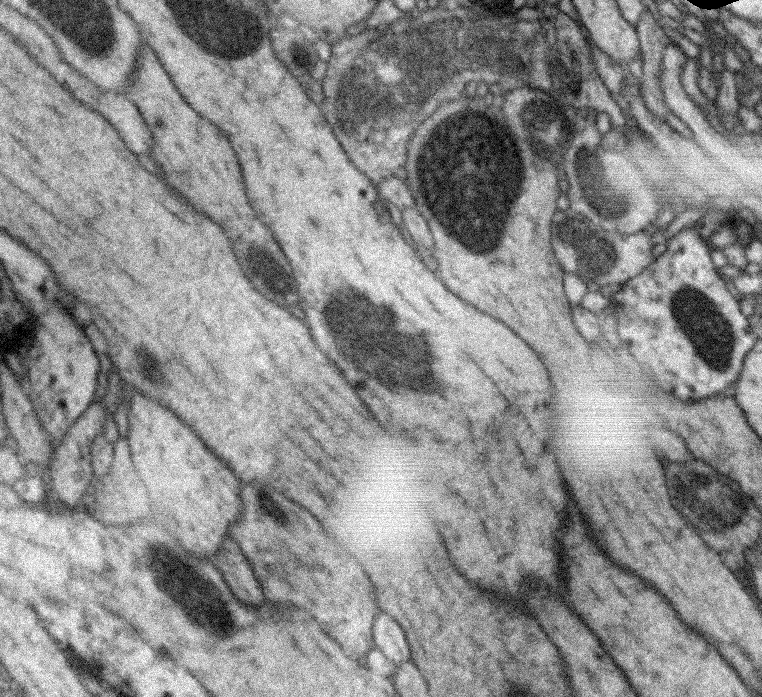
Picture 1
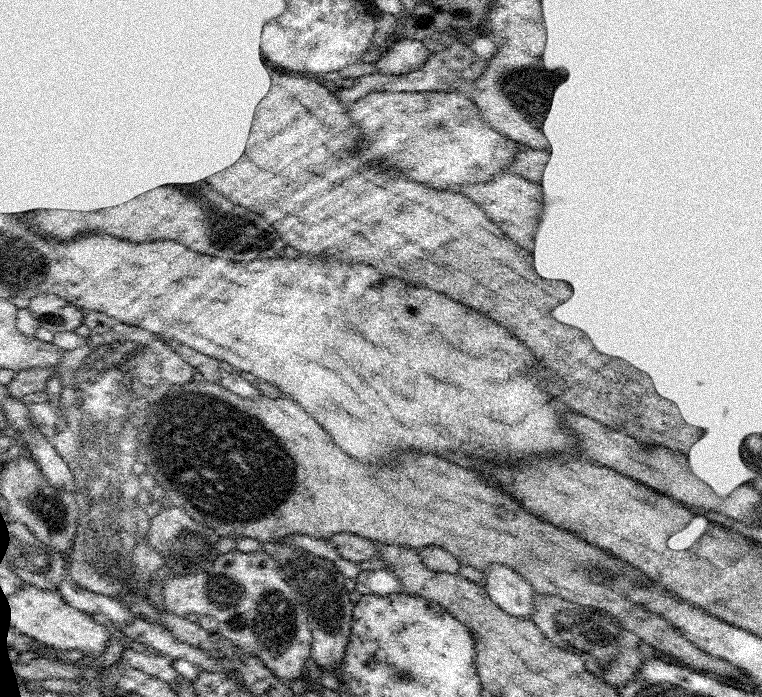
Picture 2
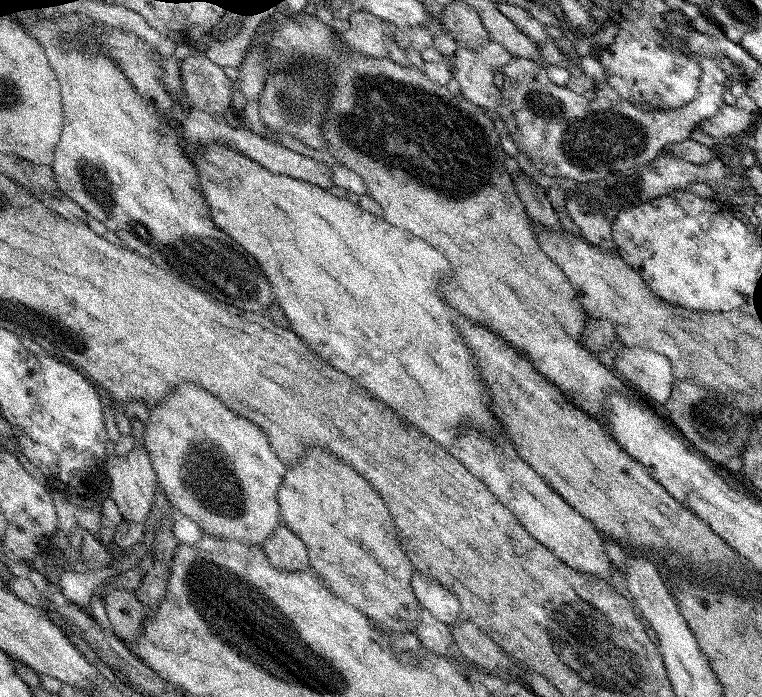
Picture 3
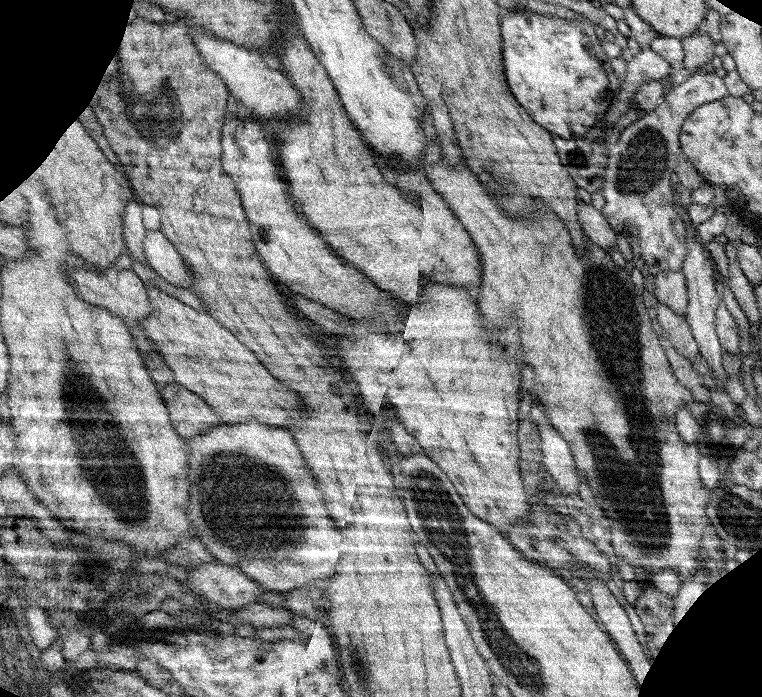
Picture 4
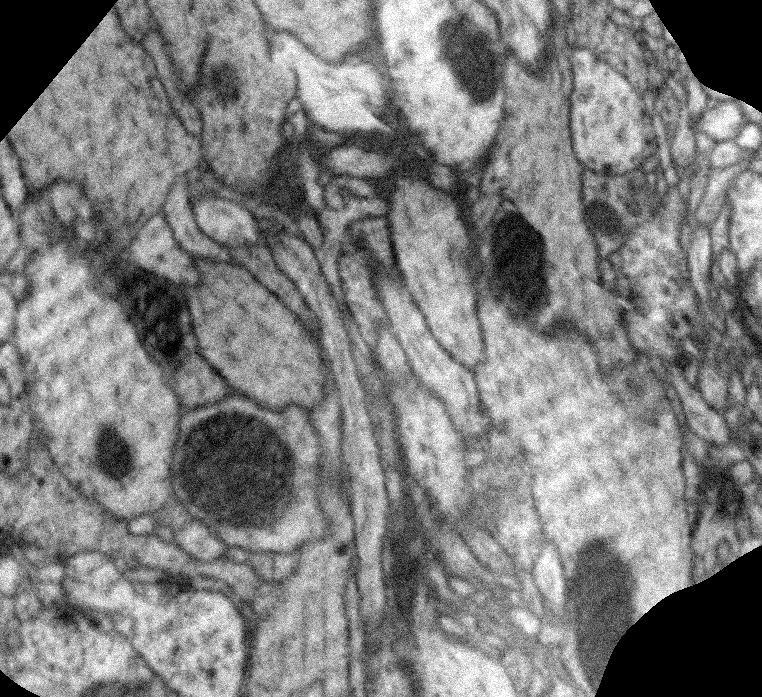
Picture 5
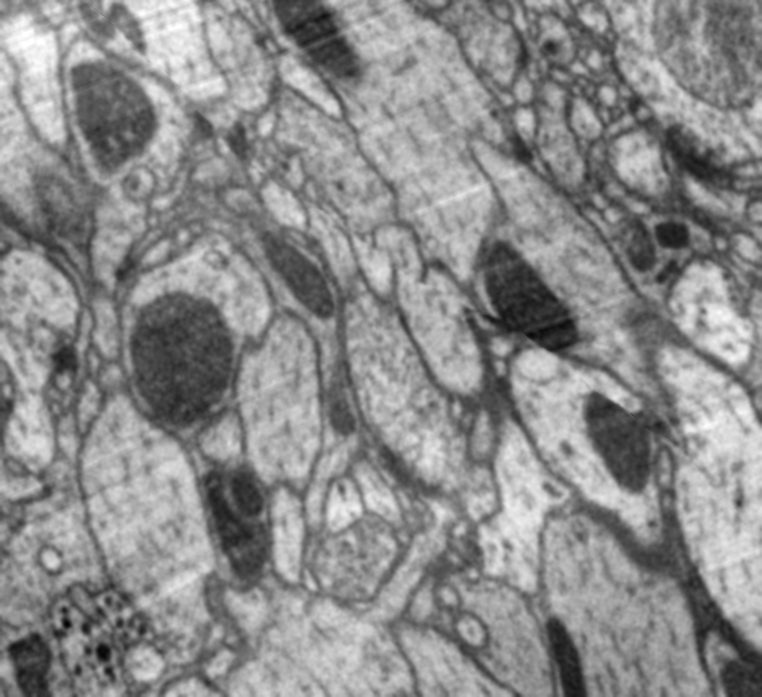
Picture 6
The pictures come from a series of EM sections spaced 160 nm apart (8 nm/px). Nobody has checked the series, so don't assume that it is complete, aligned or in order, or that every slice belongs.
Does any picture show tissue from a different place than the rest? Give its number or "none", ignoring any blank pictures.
none

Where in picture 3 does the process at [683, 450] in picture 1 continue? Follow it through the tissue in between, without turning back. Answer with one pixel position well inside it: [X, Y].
[651, 375]

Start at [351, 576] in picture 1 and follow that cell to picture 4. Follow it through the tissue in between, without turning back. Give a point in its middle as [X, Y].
[208, 360]

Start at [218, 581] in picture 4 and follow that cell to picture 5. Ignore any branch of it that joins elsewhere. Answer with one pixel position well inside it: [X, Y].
[203, 546]

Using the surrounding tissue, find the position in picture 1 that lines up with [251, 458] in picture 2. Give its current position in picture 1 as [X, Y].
[474, 198]

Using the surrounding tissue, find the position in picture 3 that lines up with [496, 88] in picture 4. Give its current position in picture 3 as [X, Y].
[657, 298]

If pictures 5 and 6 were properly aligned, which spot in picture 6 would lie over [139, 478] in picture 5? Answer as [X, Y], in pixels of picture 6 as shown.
[130, 459]

